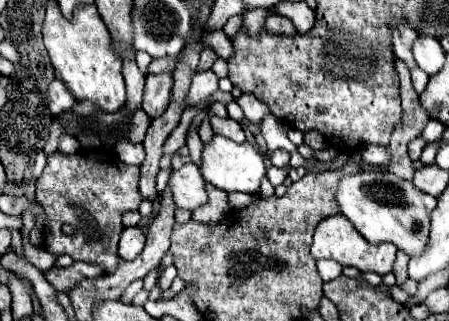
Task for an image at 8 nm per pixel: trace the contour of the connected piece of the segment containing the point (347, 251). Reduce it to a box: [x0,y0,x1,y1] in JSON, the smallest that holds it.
[310,214,396,276]

